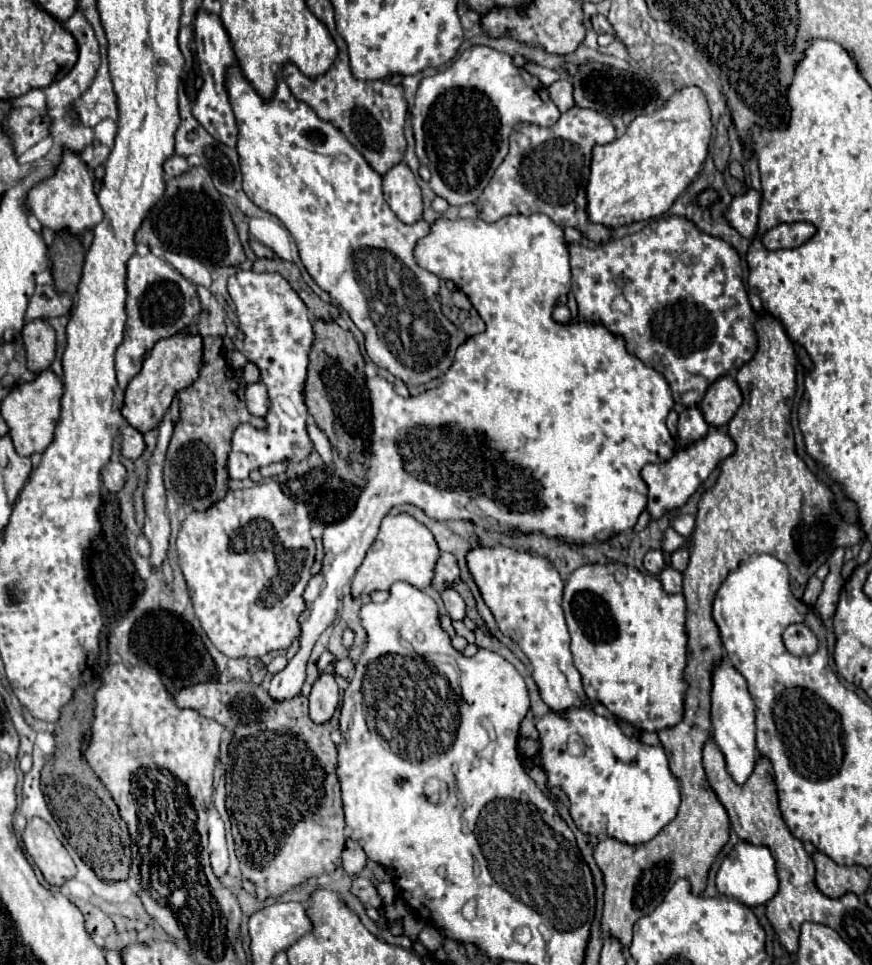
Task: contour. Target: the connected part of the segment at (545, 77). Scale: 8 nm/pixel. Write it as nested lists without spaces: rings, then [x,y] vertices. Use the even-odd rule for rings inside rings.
[[[529,63],[525,69],[527,69],[531,75],[539,77],[539,81],[541,81],[545,87],[549,87],[551,83],[555,83],[555,81],[561,79],[561,73],[559,73],[559,71],[555,71],[555,69],[547,69],[547,67],[541,67],[541,65],[537,65],[537,63]]]

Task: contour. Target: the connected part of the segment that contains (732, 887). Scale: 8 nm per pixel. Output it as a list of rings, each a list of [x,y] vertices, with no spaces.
[[[741,841],[721,863],[719,873],[717,873],[717,889],[721,895],[733,897],[747,907],[765,905],[779,891],[777,867],[775,867],[775,859],[771,851],[767,847],[757,847],[757,845]]]

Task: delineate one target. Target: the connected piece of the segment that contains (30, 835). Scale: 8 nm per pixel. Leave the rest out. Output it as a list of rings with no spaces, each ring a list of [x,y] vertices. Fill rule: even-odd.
[[[33,817],[27,821],[27,827],[23,831],[23,843],[49,885],[61,887],[77,873],[71,855],[55,837],[51,825],[45,819]]]

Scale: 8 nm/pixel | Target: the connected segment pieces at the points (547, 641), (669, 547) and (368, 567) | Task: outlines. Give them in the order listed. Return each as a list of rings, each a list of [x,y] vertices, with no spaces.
[[[479,541],[473,551],[469,551],[467,565],[483,595],[483,601],[497,621],[499,631],[511,637],[531,661],[533,679],[547,707],[559,715],[571,707],[587,707],[601,717],[619,721],[607,707],[597,701],[589,701],[583,691],[581,675],[573,665],[573,655],[569,651],[569,631],[561,609],[564,582],[559,573],[555,573],[555,567],[547,559],[535,557],[533,553],[519,553],[507,547],[483,549]]]
[[[671,527],[665,529],[665,535],[663,535],[663,551],[677,551],[685,543],[687,543],[687,539],[681,537],[675,529],[671,529]]]
[[[409,513],[385,515],[375,543],[365,555],[355,579],[351,583],[351,595],[369,595],[377,589],[389,589],[395,581],[407,581],[417,589],[427,589],[433,583],[433,569],[439,559],[439,547],[433,533]]]

